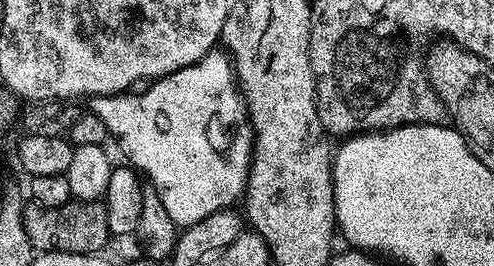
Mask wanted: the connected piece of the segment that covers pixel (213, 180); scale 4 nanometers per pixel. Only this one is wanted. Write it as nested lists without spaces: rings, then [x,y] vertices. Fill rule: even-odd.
[[[213,49],[206,53],[206,57],[199,59],[194,65],[186,69],[178,69],[169,75],[163,75],[162,78],[152,81],[149,85],[149,91],[141,95],[131,93],[121,93],[118,95],[94,95],[91,96],[90,107],[91,114],[96,115],[106,125],[109,136],[120,146],[120,151],[125,155],[127,162],[162,197],[162,205],[166,205],[166,213],[181,228],[189,227],[192,223],[202,221],[202,217],[210,217],[215,211],[231,208],[233,205],[241,202],[242,196],[246,190],[248,181],[248,171],[252,167],[252,124],[248,117],[248,109],[244,106],[244,96],[240,94],[240,89],[236,81],[236,73],[232,70],[232,61],[223,50]]]

